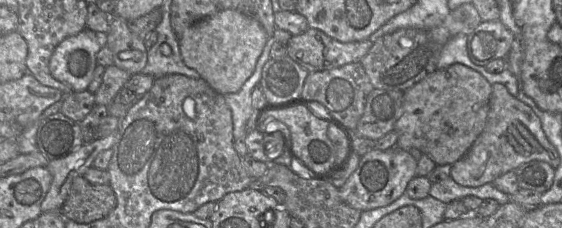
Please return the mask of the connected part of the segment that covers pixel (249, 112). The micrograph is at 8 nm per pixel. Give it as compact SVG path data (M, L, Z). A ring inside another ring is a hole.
M273 37L268 38L257 61L255 71L247 79L242 88L236 93L224 95L232 111L234 140L238 140L239 137L246 137L247 133L254 129L255 121L262 107L257 110L253 108L251 94L254 87L259 85L265 63L271 58L270 51L274 41Z

